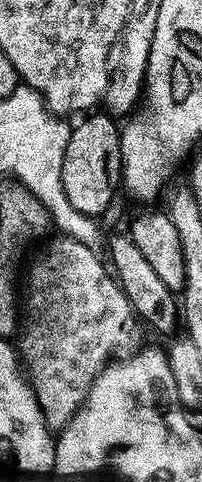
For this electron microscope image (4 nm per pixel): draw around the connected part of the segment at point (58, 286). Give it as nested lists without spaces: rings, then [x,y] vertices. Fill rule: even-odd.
[[[58,237],[35,260],[27,271],[27,300],[21,303],[21,330],[18,332],[17,355],[25,368],[26,378],[34,391],[52,432],[62,431],[80,405],[85,401],[88,389],[107,366],[118,347],[135,339],[137,316],[116,277],[98,259],[96,248],[81,245],[81,241]]]

